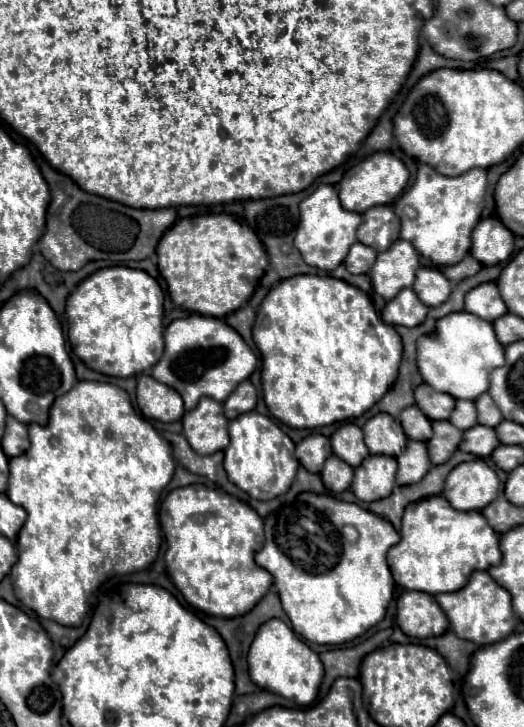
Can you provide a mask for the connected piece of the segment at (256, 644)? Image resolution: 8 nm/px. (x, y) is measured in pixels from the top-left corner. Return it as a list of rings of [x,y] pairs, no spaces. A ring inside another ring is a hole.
[[[270,619],[260,625],[248,651],[248,667],[252,683],[276,695],[282,695],[296,705],[312,705],[324,677],[320,657],[304,641],[300,641],[282,619]]]

